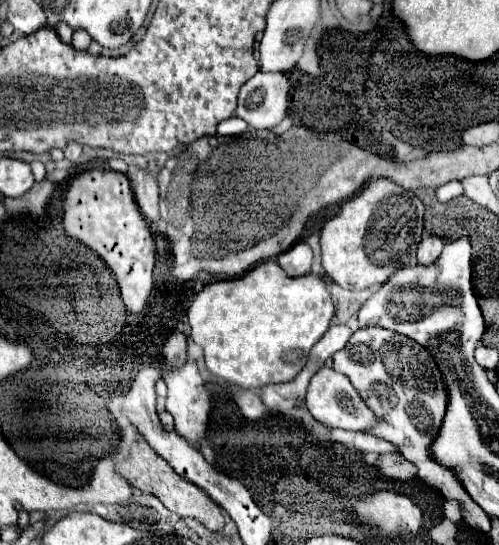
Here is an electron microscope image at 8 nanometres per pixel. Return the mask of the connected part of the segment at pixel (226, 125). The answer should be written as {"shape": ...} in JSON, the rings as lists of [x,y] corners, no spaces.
{"shape":[[[232,116],[232,118],[228,118],[228,120],[224,120],[224,122],[218,124],[218,134],[222,134],[222,136],[234,136],[234,134],[246,132],[246,128],[248,128],[248,124],[242,118]]]}

